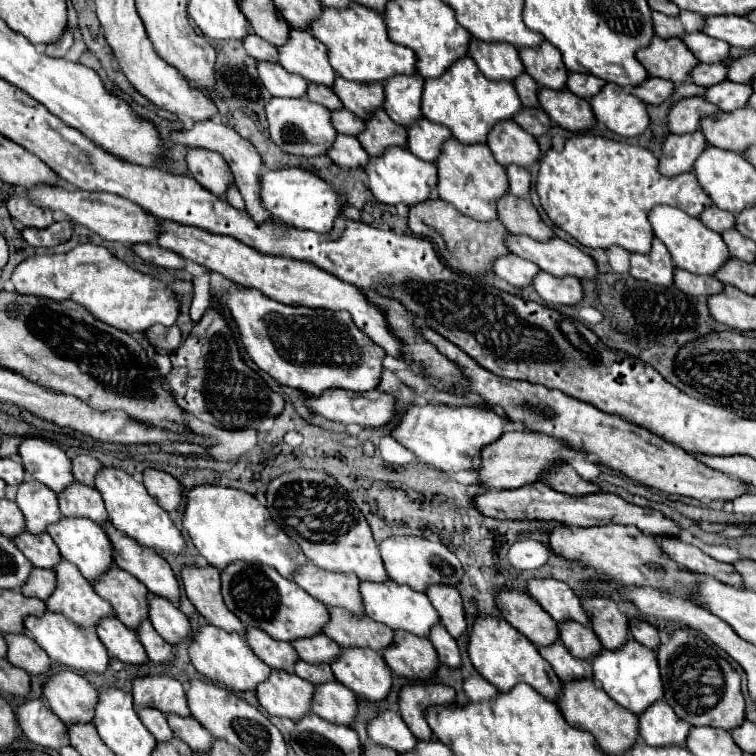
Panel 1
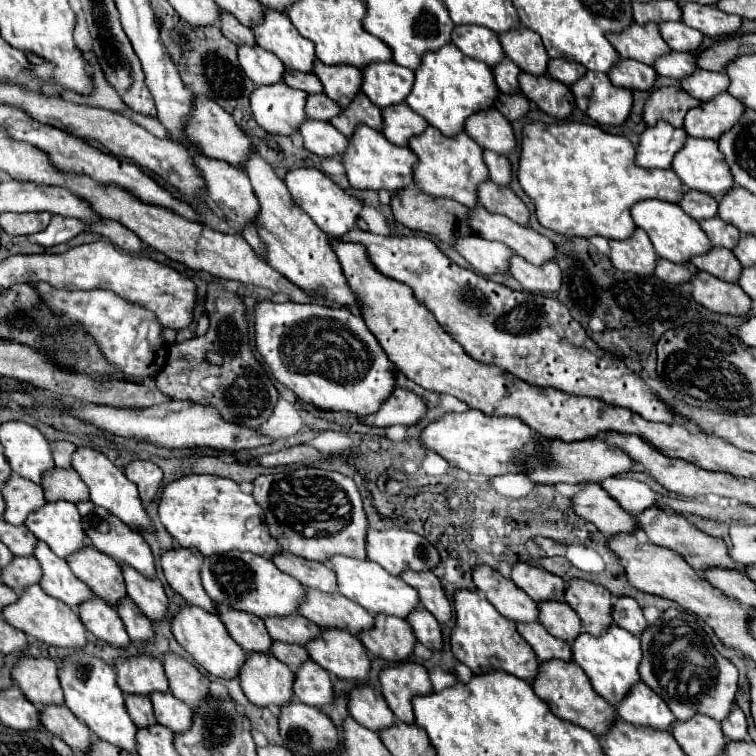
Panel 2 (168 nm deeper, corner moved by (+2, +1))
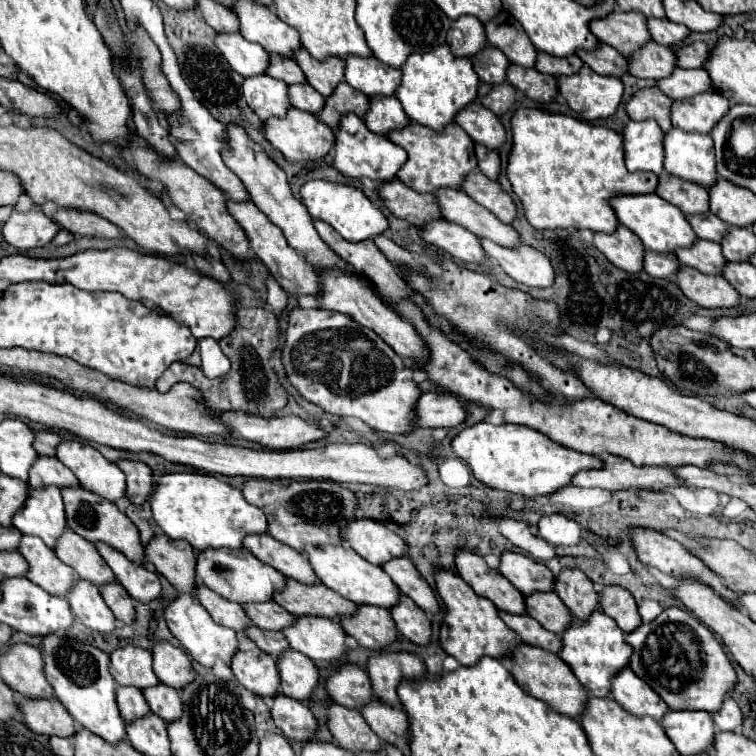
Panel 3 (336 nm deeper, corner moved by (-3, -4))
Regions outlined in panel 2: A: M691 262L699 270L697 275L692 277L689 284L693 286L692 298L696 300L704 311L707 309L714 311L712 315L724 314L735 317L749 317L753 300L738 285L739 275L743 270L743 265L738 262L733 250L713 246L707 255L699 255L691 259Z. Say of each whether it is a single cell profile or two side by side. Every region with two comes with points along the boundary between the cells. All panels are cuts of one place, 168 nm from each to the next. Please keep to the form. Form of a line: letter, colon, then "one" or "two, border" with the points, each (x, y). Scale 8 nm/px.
A: two, border (699, 271), (713, 274), (726, 282), (737, 284)

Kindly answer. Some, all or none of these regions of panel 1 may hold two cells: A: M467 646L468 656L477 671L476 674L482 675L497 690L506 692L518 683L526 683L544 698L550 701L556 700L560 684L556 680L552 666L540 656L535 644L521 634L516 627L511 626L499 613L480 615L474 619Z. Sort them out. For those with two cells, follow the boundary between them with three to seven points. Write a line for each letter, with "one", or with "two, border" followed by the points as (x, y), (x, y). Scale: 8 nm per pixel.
A: one

